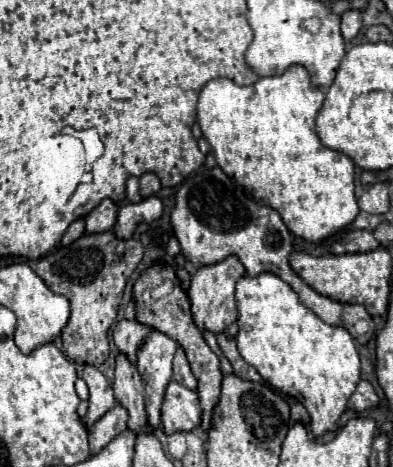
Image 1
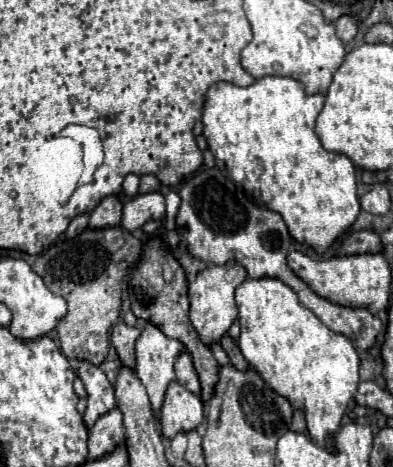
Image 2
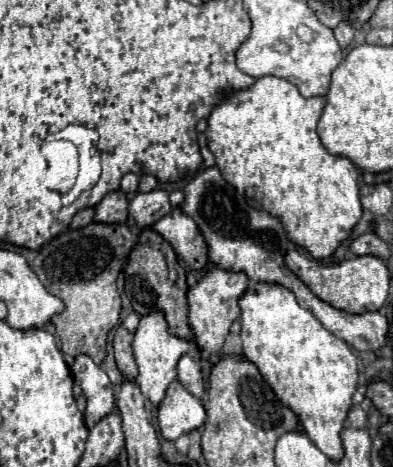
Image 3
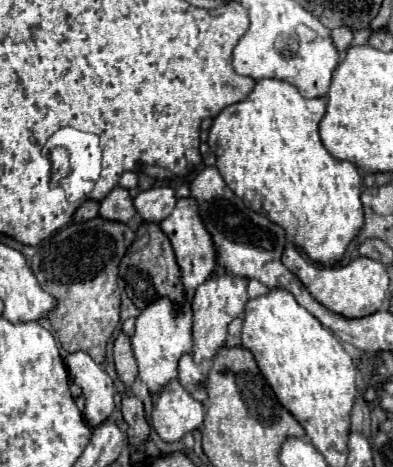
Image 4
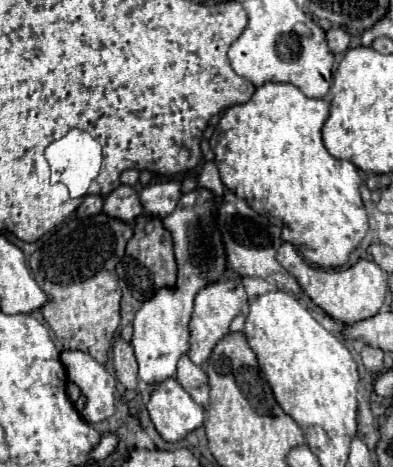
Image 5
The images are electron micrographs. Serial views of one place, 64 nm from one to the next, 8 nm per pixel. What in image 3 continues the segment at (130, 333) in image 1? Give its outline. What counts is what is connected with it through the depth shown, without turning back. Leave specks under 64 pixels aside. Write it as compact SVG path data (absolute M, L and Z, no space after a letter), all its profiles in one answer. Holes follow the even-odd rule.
M118 326L114 334L114 356L116 356L116 364L122 376L134 382L138 376L138 368L136 368L134 352L132 352L132 334L124 326Z

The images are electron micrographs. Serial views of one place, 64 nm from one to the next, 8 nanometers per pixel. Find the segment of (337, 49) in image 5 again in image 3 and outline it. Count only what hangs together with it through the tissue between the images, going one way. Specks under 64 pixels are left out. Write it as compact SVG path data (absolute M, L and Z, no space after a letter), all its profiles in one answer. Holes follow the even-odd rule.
M340 22L336 28L334 28L334 36L340 44L340 48L348 48L352 38L354 38L354 28L348 24L348 22Z

